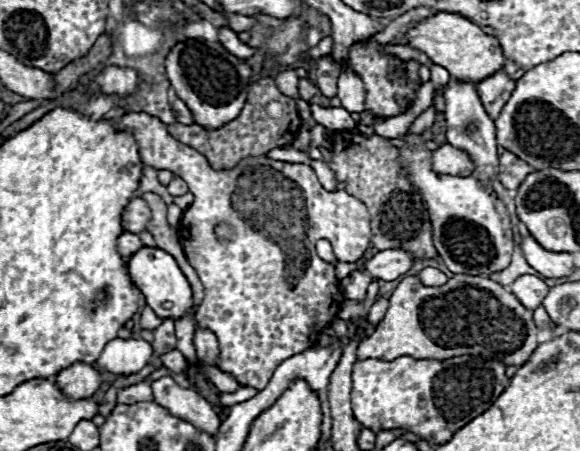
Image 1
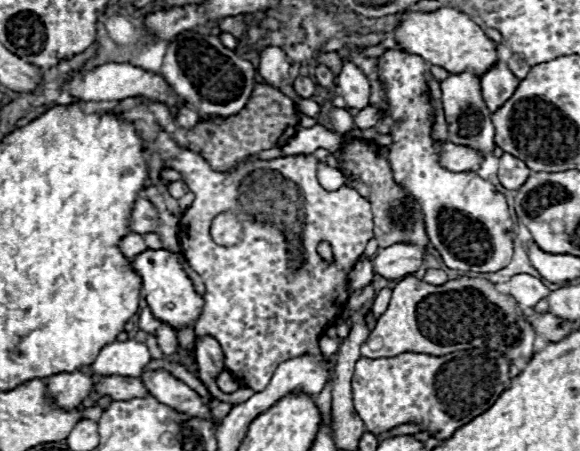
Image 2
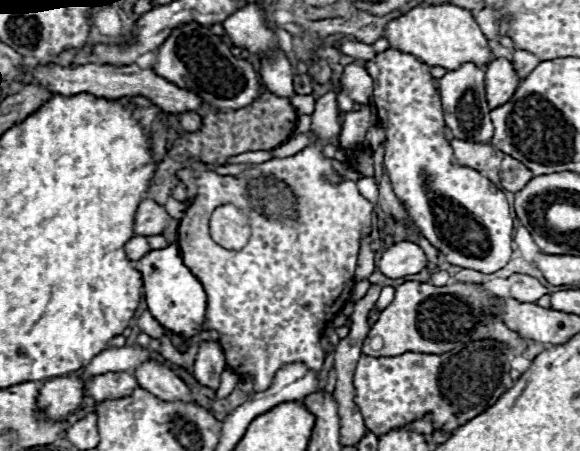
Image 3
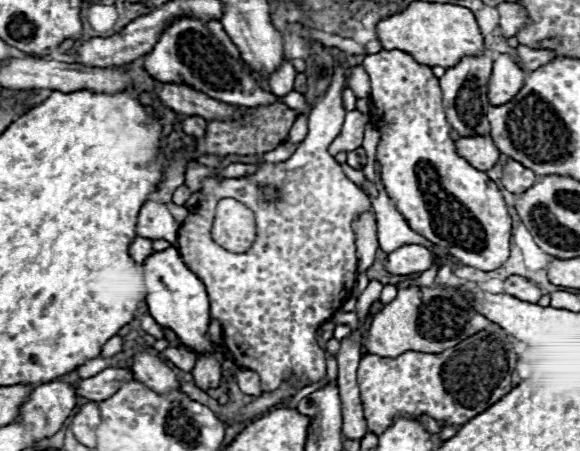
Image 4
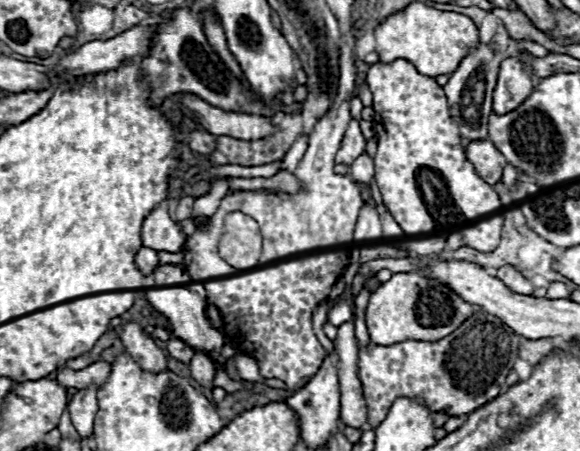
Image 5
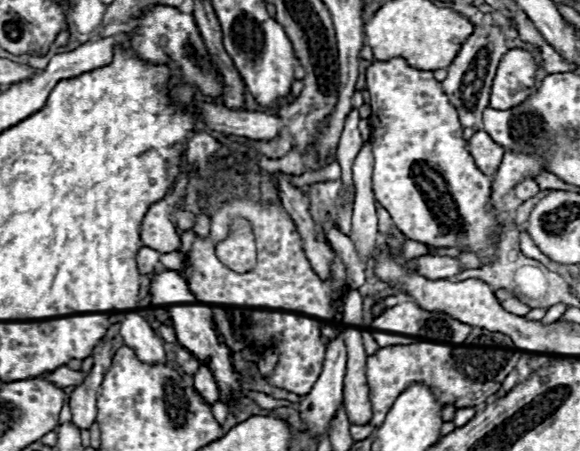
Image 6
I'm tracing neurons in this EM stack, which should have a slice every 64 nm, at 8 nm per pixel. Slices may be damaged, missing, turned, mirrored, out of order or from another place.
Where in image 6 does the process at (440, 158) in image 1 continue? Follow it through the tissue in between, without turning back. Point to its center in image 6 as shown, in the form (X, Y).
(488, 155)

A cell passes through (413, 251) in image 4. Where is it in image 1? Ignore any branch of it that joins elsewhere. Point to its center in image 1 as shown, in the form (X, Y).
(389, 265)

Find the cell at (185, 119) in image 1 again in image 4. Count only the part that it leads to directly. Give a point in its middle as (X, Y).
(195, 126)

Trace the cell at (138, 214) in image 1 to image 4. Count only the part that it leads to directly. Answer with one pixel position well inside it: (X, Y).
(154, 221)

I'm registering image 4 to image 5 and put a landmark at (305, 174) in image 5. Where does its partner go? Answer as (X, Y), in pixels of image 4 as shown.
(303, 165)

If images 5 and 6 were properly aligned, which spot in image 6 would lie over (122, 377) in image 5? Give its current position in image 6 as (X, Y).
(125, 378)

